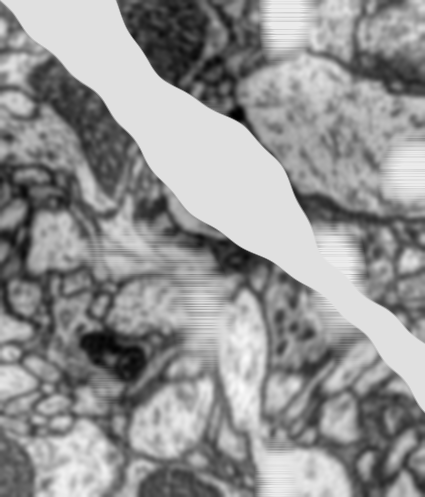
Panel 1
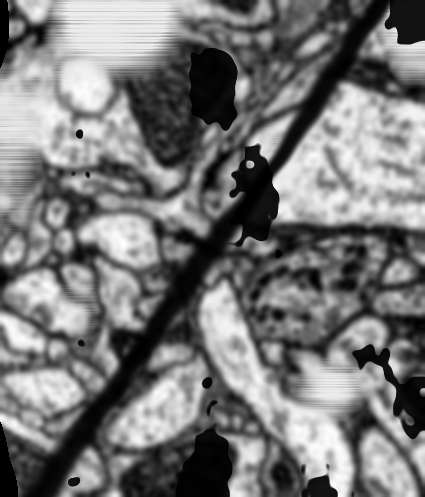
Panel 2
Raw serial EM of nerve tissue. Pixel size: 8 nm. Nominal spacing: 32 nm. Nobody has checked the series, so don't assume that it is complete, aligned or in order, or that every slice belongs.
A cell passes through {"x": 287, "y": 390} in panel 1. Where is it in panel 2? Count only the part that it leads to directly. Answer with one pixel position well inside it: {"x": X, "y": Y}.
{"x": 274, "y": 352}

